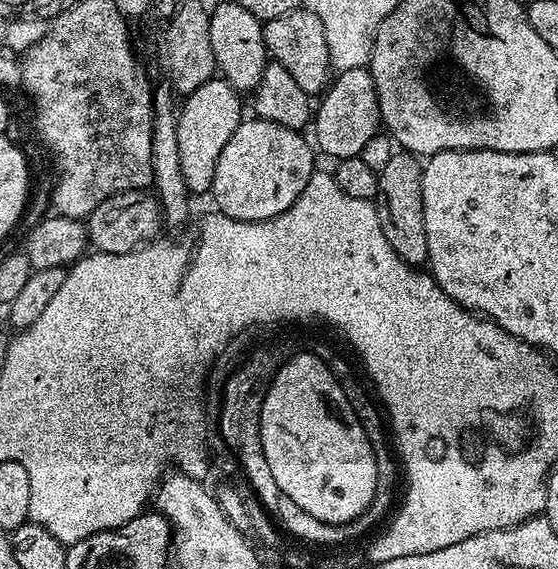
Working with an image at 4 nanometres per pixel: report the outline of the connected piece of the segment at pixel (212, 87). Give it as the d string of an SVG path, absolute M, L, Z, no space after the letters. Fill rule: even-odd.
M216 76L201 84L197 92L186 95L177 110L175 123L177 124L177 153L181 156L181 176L185 176L185 184L192 195L210 195L213 175L217 172L217 160L221 160L221 152L225 144L229 144L229 136L237 132L237 128L245 121L243 102L240 91L237 91L221 76Z

